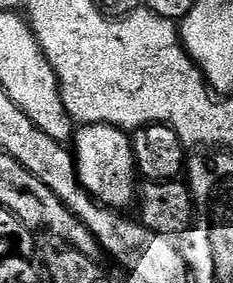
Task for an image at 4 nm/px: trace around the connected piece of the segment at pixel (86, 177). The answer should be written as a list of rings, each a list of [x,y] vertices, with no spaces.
[[[84,124],[72,137],[74,164],[78,168],[78,181],[89,196],[107,208],[126,210],[136,200],[138,166],[134,161],[133,139],[123,129],[111,124]]]

